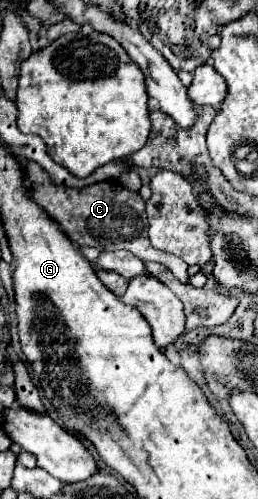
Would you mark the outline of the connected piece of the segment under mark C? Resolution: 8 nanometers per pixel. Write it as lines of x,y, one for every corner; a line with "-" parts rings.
29,163
29,181
33,183
33,201
43,207
51,219
65,231
65,235
77,245
89,245
97,247
101,251
115,251
115,249
127,249
141,261
157,261
165,265
181,283
189,283
187,275
187,263
171,253
163,253
159,249
153,249
147,237
147,215
145,215
145,201
139,197
139,193
125,189
119,181
103,181
97,185
89,185
83,189
69,189
55,185
49,175
37,165

